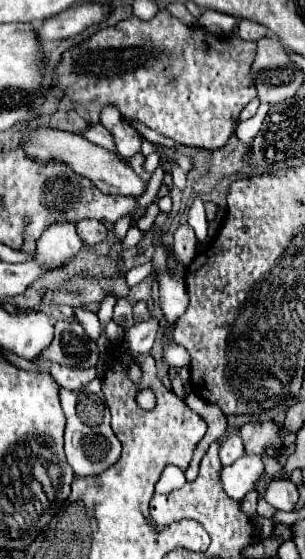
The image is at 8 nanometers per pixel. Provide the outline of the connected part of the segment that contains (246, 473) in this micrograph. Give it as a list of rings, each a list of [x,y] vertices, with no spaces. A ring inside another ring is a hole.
[[[243,456],[231,466],[225,466],[221,472],[223,488],[235,500],[243,500],[245,494],[255,490],[255,484],[265,476],[265,464],[261,456]]]

